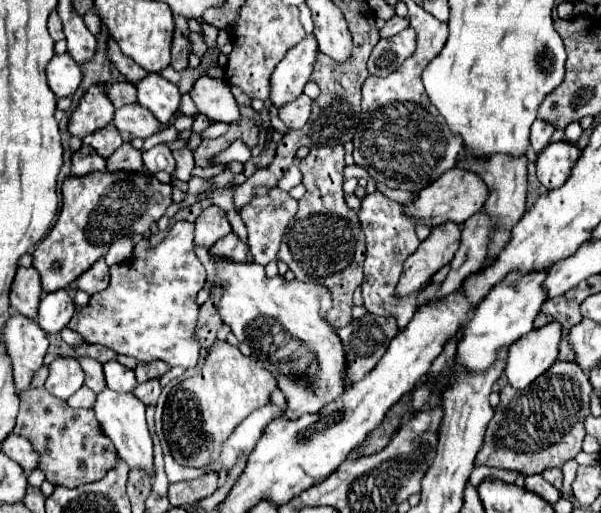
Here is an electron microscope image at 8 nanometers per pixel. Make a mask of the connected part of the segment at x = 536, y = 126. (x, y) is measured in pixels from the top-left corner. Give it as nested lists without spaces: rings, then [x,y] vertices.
[[[536,119],[532,123],[532,133],[530,133],[530,143],[532,143],[532,149],[538,153],[542,151],[548,143],[550,143],[550,137],[554,133],[554,125],[552,123],[544,123],[544,119]]]

